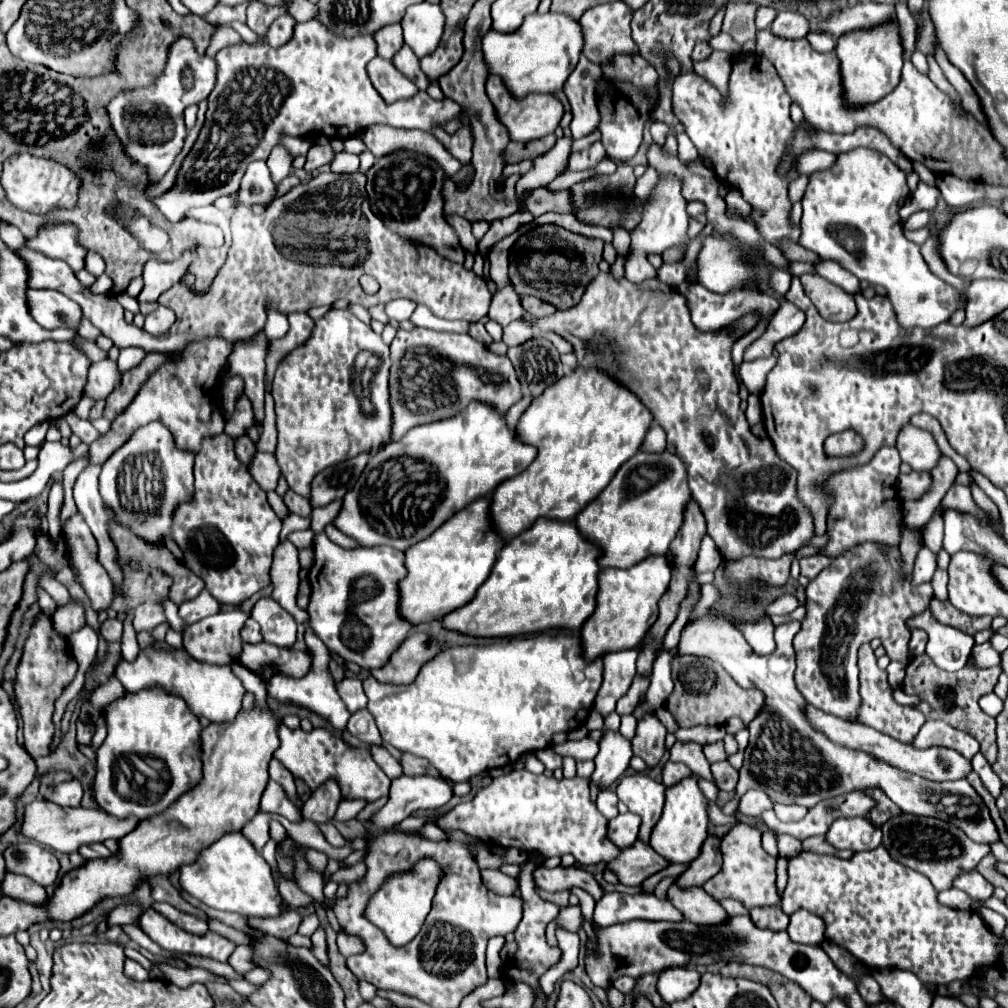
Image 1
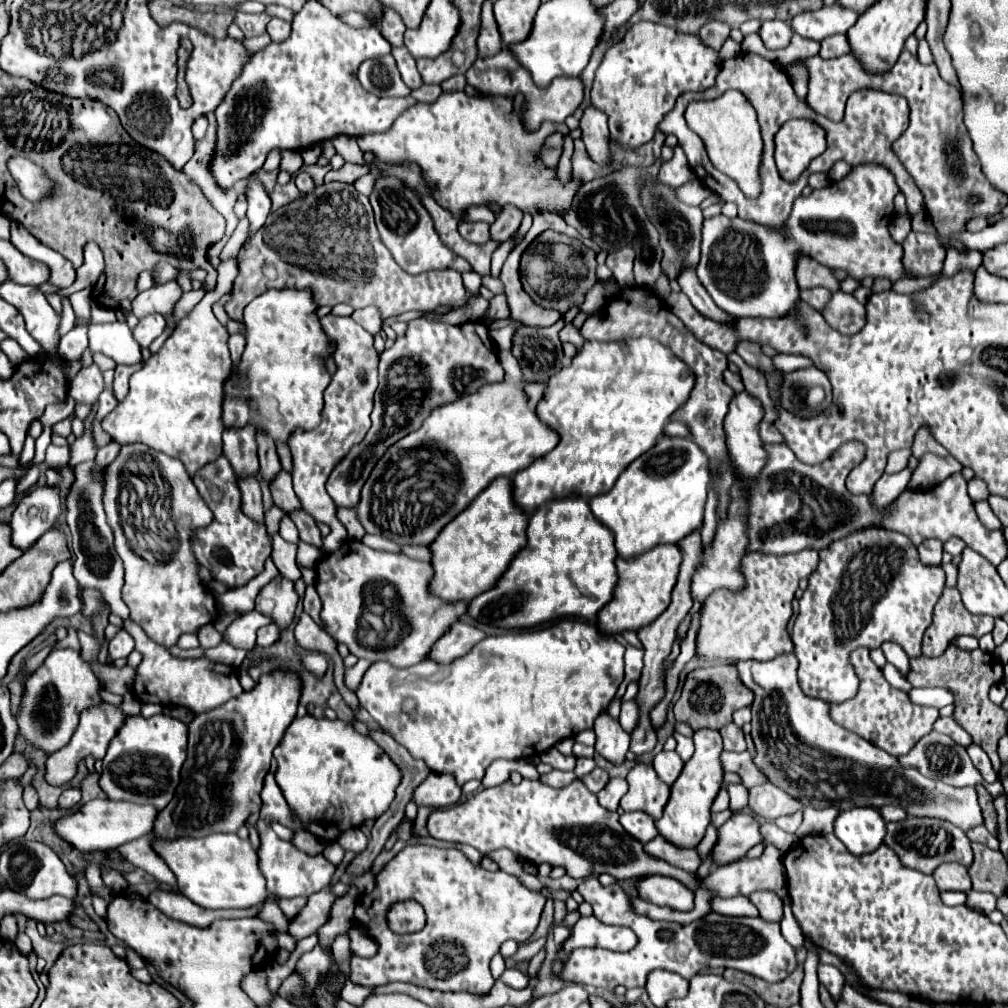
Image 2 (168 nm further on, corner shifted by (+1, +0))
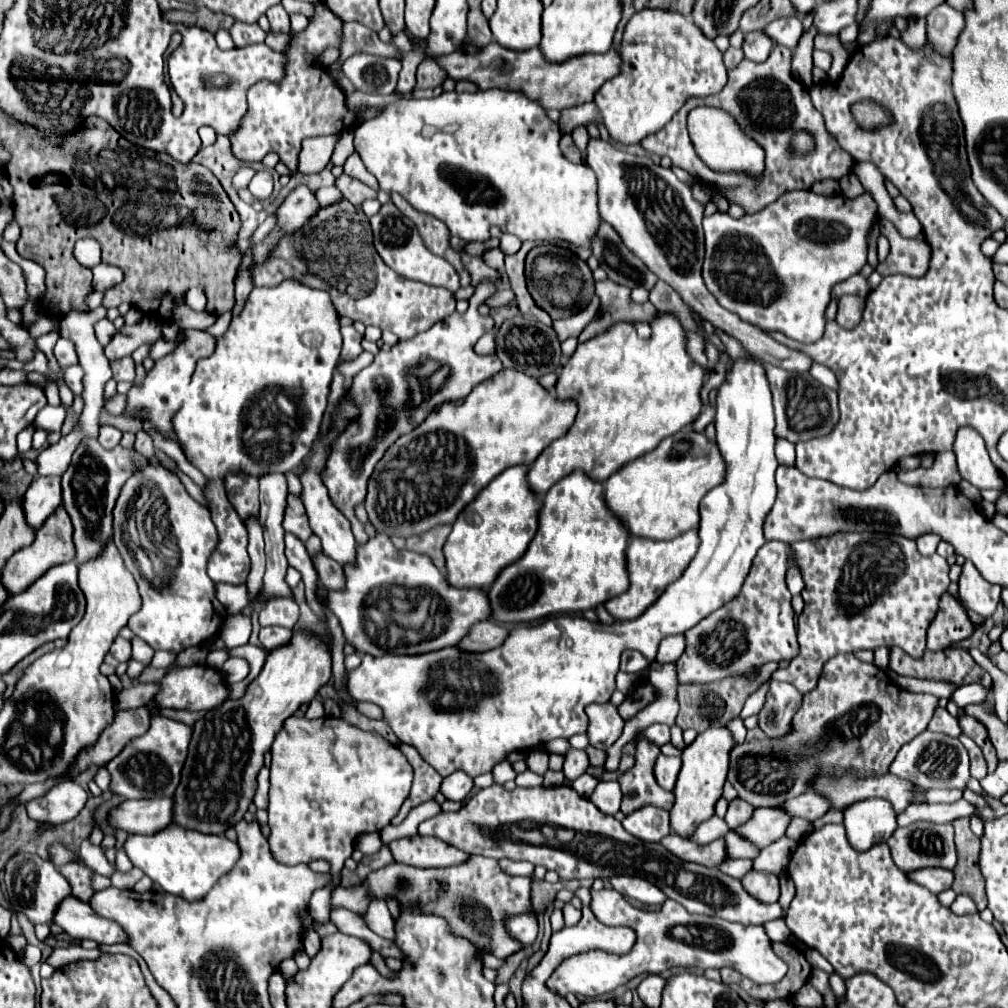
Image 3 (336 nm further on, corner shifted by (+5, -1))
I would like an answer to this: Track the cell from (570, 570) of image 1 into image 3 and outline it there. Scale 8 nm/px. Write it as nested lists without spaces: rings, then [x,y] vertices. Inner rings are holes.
[[[571,473],[571,477],[557,481],[543,497],[539,529],[525,555],[513,565],[505,567],[487,591],[491,607],[489,619],[493,623],[525,623],[557,613],[581,613],[625,593],[629,585],[625,569],[627,541],[627,529],[607,511],[603,503],[603,485],[595,485],[595,481],[583,477],[583,473]]]

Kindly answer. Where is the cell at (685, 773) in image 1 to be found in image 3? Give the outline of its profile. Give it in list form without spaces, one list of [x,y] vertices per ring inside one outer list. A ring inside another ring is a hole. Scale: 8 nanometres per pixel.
[[[659,755],[657,763],[655,763],[655,779],[657,783],[671,791],[677,779],[677,773],[681,769],[681,757],[667,757],[667,755]]]

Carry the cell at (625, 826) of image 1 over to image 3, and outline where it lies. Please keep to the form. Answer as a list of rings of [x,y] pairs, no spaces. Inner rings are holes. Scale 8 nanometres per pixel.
[[[645,807],[633,811],[621,823],[627,833],[639,837],[641,841],[657,843],[669,833],[669,813],[657,807]]]

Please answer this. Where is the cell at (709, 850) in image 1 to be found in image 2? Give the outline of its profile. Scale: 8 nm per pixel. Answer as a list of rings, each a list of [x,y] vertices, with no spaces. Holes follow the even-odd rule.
[[[733,814],[719,830],[717,844],[713,846],[713,858],[719,866],[735,862],[747,854],[749,848],[763,844],[761,824],[753,814]]]

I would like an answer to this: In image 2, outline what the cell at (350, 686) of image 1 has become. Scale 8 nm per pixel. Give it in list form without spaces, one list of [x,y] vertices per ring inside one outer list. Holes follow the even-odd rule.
[[[359,660],[353,668],[347,668],[347,670],[345,670],[345,686],[347,686],[349,690],[357,690],[357,686],[359,686],[365,670],[369,668],[369,664],[371,664],[371,662],[367,662],[367,660]]]

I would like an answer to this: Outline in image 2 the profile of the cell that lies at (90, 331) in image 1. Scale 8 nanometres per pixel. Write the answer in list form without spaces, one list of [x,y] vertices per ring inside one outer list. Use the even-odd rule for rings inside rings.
[[[73,328],[59,340],[59,354],[65,360],[79,360],[87,348],[87,328]]]

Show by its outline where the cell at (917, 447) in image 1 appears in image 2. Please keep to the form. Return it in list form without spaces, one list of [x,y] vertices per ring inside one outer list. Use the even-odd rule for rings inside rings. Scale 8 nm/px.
[[[925,454],[919,460],[917,470],[913,472],[913,478],[909,482],[909,488],[911,490],[933,488],[935,484],[943,482],[947,476],[951,476],[955,472],[961,472],[961,470],[963,470],[963,466],[957,460],[953,460],[951,456],[939,458],[935,454]]]

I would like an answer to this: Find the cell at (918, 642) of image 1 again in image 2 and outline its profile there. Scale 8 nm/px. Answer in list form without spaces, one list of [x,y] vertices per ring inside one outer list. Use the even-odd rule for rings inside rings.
[[[945,588],[933,612],[933,624],[927,628],[923,638],[923,654],[925,656],[941,656],[951,640],[957,636],[969,634],[981,638],[991,632],[995,618],[991,616],[975,616],[963,608],[961,596],[957,588]]]

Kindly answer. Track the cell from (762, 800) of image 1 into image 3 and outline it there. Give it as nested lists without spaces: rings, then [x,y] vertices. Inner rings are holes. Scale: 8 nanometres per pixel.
[[[803,793],[803,795],[797,795],[797,797],[791,797],[787,801],[783,801],[779,805],[789,817],[803,817],[803,819],[809,819],[809,821],[815,821],[819,819],[831,805],[827,805],[827,801],[823,801],[823,797],[819,797],[817,793]]]

